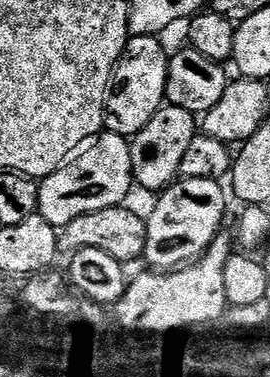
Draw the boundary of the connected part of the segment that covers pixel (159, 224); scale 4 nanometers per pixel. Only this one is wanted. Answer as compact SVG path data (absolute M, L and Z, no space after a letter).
M180 179L175 185L159 192L156 208L152 216L147 216L148 233L146 235L146 249L144 250L143 262L149 263L149 268L157 272L174 271L183 269L196 262L204 251L215 241L216 236L221 234L224 223L224 214L228 211L228 199L226 187L218 179Z

